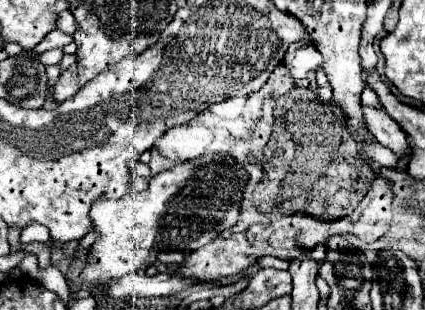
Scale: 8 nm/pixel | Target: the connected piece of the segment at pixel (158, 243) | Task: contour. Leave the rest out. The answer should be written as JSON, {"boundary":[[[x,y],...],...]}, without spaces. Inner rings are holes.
{"boundary":[[[210,154],[158,172],[140,194],[128,192],[118,200],[94,200],[90,218],[100,238],[92,244],[82,280],[102,286],[110,278],[122,278],[134,270],[152,266],[158,252],[194,252],[202,242],[214,240],[238,222],[246,184],[248,172],[242,164],[228,154]]]}

